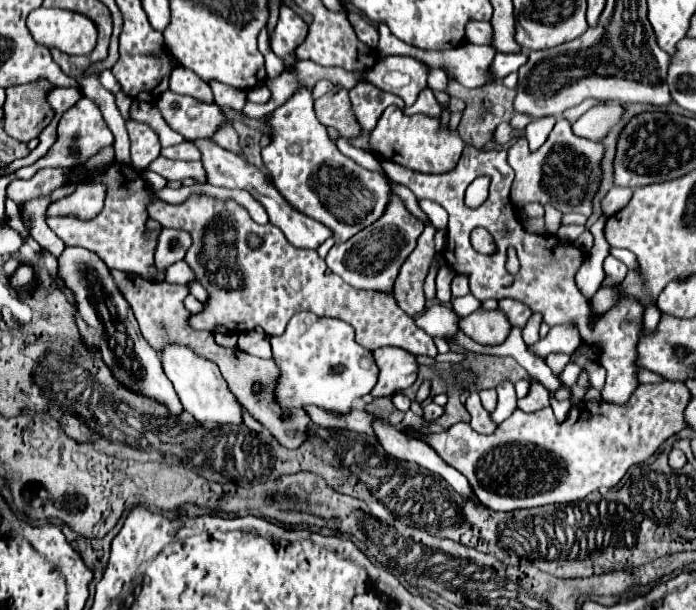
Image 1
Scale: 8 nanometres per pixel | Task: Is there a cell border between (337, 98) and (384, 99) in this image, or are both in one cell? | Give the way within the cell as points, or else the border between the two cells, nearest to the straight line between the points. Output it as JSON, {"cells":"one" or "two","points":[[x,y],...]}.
{"cells":"two","points":[[347,140],[350,140],[351,138],[355,139],[356,137],[359,137],[361,135],[361,125],[358,123],[353,107],[351,106],[349,90]]}

